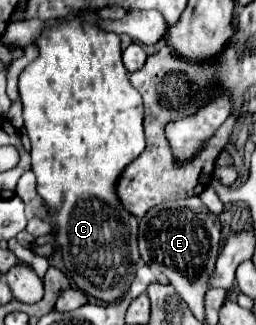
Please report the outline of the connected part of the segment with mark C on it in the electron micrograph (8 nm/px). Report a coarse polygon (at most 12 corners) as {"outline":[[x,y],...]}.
{"outline":[[45,27],[19,75],[37,193],[69,277],[117,303],[145,149],[121,41]]}

